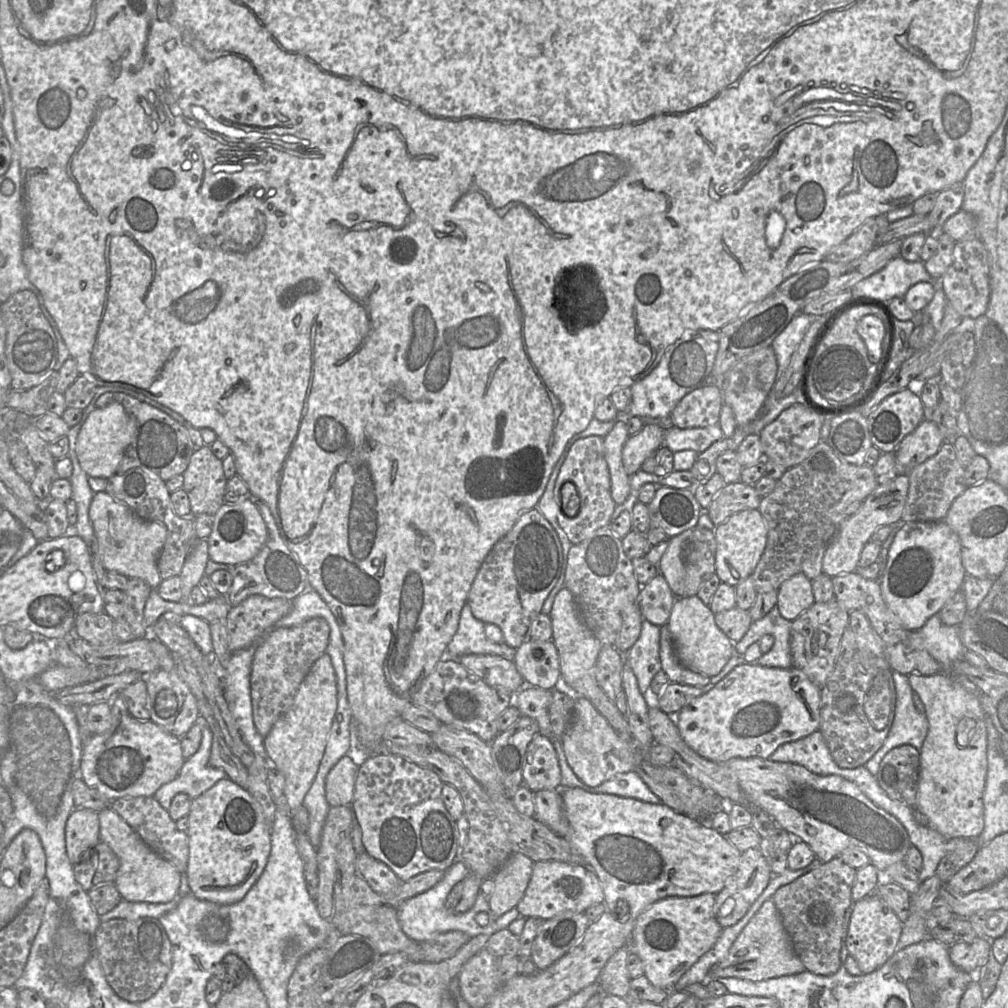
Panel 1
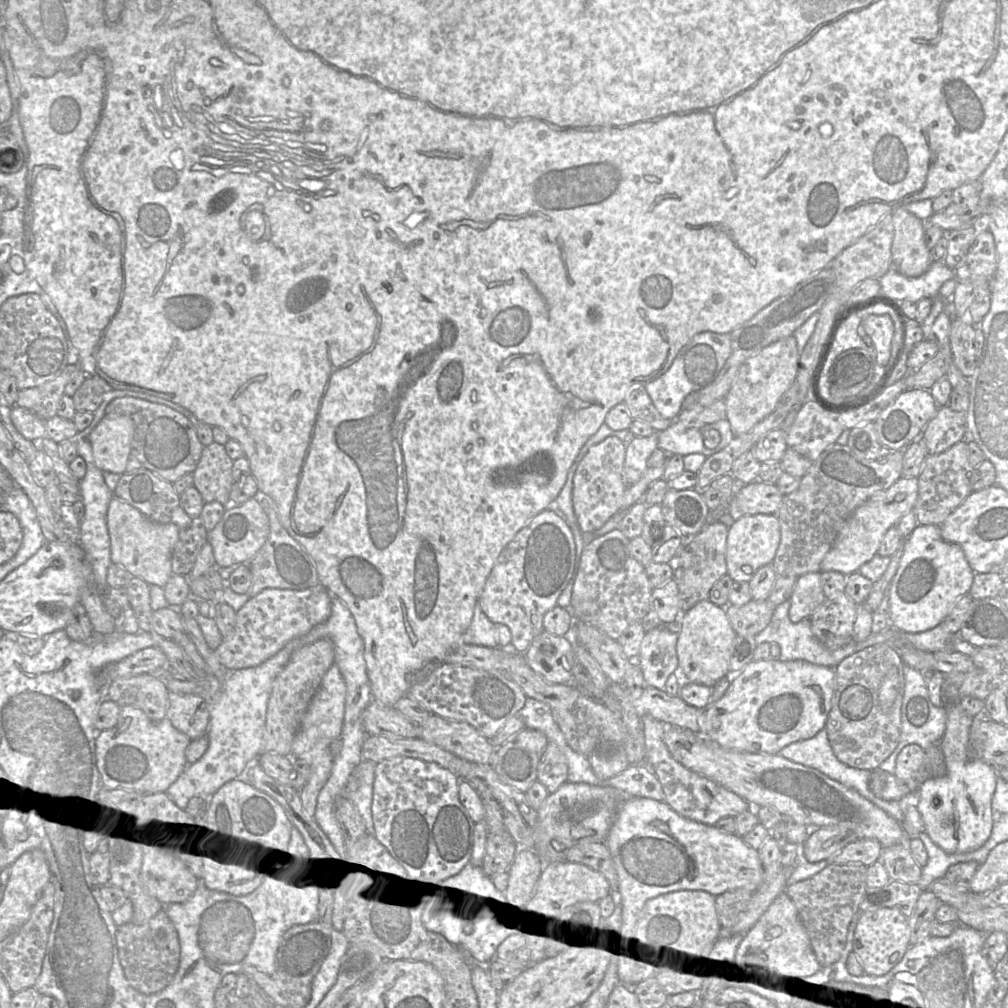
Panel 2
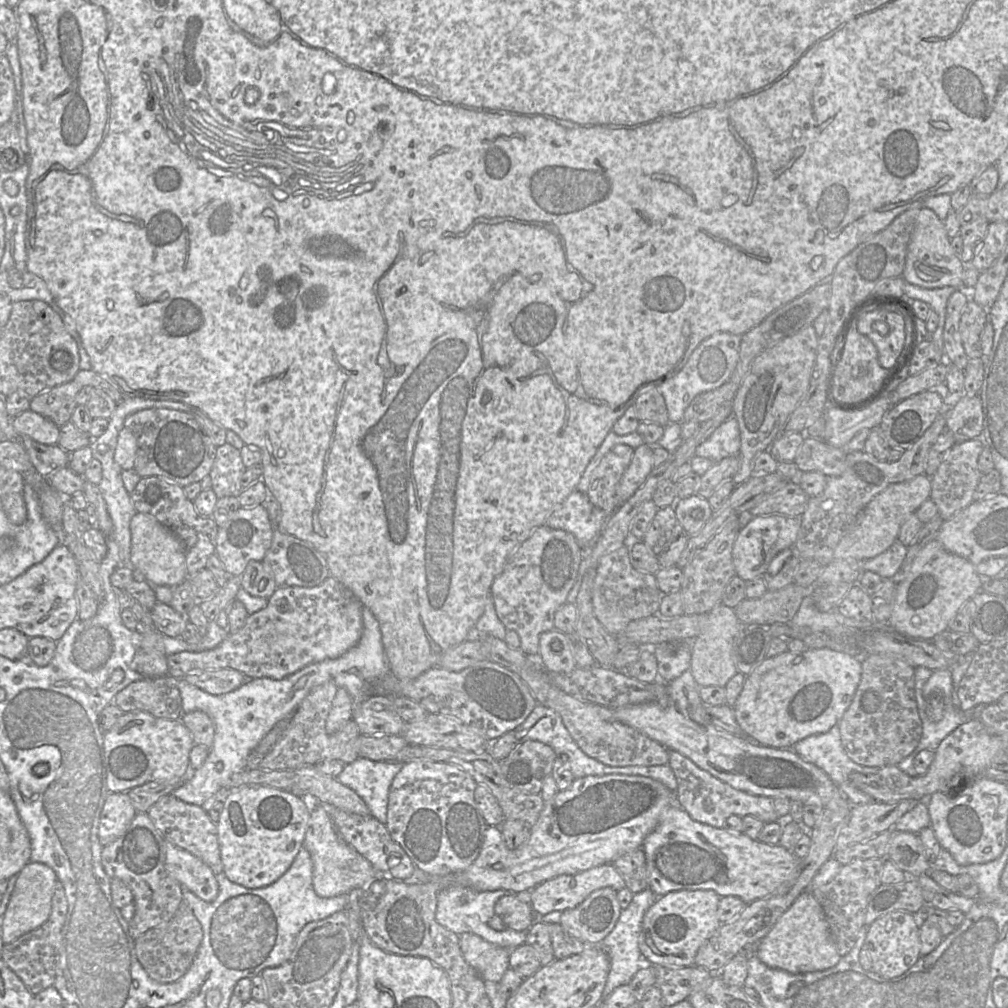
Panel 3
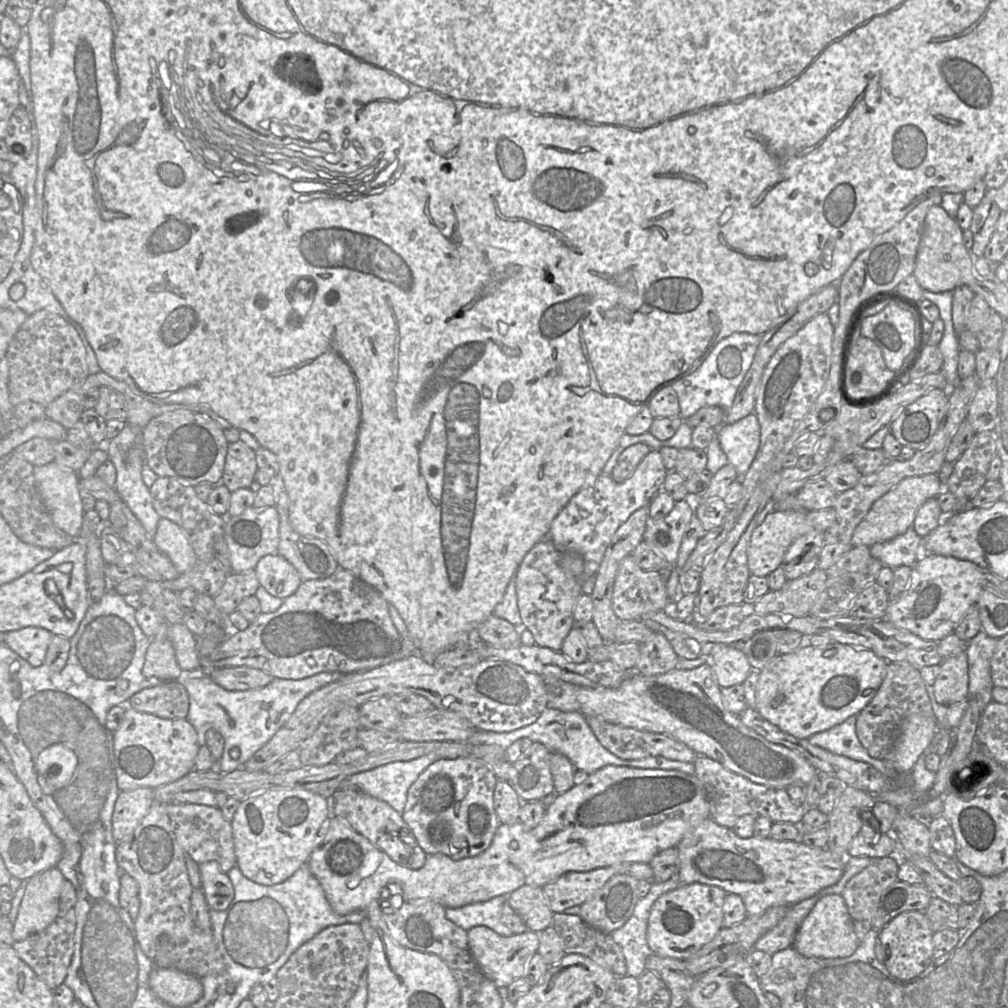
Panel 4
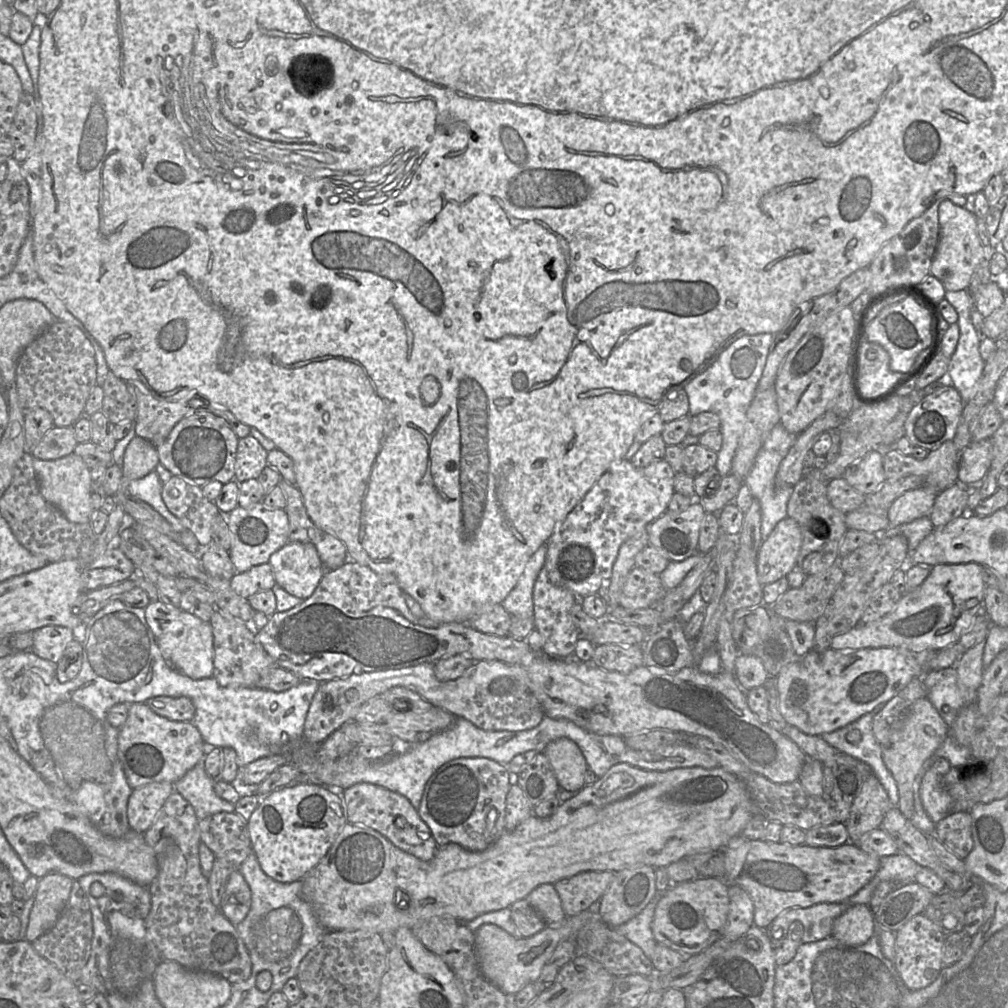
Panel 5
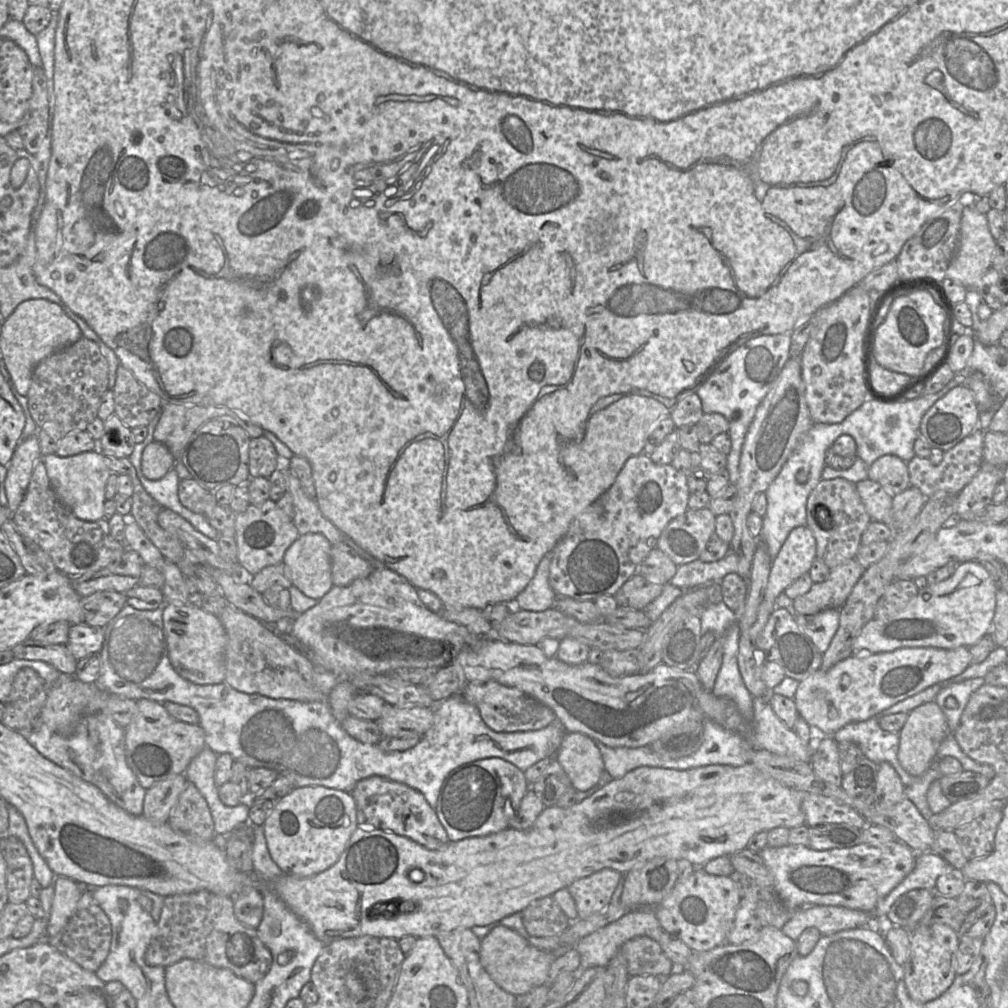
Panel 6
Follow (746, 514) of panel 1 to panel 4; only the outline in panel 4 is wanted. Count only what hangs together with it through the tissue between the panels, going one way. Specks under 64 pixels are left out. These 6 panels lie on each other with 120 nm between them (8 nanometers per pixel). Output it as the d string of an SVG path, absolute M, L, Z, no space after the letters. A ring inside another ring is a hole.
M833 508L810 512L776 510L769 513L753 530L748 545L747 561L751 575L768 576L782 565L787 549L797 538L814 530L826 531L836 523L837 515Z

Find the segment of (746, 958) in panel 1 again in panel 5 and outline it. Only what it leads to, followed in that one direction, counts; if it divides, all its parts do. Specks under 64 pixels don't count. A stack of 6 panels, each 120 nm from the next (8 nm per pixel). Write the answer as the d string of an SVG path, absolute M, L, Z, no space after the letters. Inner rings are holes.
M865 904L848 908L833 924L831 937L848 946L866 943L876 935L874 913Z

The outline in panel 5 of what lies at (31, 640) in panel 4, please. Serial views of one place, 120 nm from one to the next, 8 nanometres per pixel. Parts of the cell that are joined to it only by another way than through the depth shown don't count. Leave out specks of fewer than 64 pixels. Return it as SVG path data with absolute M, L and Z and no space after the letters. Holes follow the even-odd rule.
M45 626L33 631L31 651L49 662L58 662L67 645L75 640L75 631L64 626Z

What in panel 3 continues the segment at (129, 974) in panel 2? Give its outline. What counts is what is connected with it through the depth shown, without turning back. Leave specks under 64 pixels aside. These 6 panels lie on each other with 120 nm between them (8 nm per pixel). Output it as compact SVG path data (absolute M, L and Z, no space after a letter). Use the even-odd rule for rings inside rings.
M182 903L169 921L149 929L134 942L137 958L150 978L159 983L170 983L179 980L188 971L202 940L200 922L188 905Z

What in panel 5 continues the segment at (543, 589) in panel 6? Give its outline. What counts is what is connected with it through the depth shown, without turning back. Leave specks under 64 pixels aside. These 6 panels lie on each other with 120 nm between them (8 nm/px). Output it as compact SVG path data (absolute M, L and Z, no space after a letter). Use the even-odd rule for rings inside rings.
M546 544L541 545L531 556L516 586L501 603L511 616L533 617L533 587L541 569L545 566Z

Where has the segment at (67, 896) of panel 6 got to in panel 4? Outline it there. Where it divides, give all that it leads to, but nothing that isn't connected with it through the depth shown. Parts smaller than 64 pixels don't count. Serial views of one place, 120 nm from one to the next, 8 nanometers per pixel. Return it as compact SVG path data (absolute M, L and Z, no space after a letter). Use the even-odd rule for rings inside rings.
M56 867L24 882L25 892L13 927L13 939L16 942L44 931L55 921L65 880Z

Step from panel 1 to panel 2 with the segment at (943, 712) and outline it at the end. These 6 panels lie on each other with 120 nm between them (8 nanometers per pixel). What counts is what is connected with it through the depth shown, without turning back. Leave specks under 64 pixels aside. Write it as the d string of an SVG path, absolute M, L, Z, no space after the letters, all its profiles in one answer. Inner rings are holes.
M947 706L945 732L939 742L944 754L946 773L937 778L926 780L918 789L917 809L921 814L925 832L934 843L949 853L968 853L982 847L992 831L992 798L996 789L998 775L990 764L969 758L970 728L973 718L963 713L958 707Z

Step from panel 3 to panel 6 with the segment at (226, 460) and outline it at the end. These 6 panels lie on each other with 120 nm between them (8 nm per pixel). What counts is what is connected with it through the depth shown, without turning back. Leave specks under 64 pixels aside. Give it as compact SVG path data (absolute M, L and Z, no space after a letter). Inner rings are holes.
M266 437L252 438L249 443L250 477L268 478L281 466L282 457L278 455L273 443Z

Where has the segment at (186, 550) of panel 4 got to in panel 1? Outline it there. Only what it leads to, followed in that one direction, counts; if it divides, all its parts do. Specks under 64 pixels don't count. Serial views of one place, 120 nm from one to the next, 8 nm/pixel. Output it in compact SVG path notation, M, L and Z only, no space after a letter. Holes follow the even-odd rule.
M105 491L94 494L89 507L89 518L97 537L103 568L128 578L142 579L152 589L156 589L162 581L157 561L167 537L166 527L160 522L139 517L126 504Z

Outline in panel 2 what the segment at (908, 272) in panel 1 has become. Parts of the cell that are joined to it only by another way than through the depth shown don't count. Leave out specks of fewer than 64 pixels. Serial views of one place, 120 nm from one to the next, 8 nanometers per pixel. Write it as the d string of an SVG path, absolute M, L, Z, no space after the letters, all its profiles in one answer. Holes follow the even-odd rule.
M932 262L929 269L921 276L909 278L891 268L879 280L881 293L898 302L911 301L917 303L924 298L933 299L931 311L922 323L925 339L933 340L931 328L937 317L946 308L946 302L940 297L942 285L955 279L954 270L943 262Z

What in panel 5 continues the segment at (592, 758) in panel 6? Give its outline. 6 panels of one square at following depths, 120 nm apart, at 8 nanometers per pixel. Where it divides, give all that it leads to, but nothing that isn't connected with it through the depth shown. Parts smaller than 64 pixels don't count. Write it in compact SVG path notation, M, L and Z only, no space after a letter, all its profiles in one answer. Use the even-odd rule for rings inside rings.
M559 738L547 745L544 750L560 790L578 792L585 787L585 774L588 770L586 759L579 746L568 738Z

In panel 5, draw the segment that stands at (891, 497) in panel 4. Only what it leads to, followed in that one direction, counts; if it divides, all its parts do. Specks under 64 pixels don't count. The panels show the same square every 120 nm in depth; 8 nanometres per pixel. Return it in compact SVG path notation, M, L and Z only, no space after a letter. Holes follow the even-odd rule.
M927 487L904 492L888 508L890 527L897 527L916 519L928 517L937 495L936 490Z

